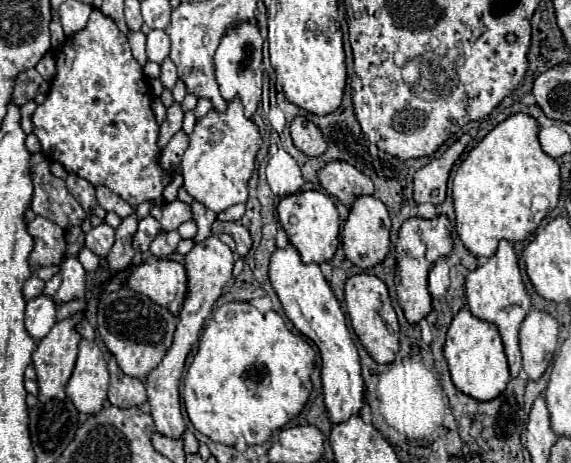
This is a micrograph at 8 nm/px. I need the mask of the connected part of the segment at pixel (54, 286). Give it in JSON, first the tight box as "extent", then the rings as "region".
{"extent":[44,258,86,306],"region":[[[64,258],[60,264],[60,272],[46,282],[44,296],[52,298],[58,306],[70,300],[84,298],[86,292],[86,270],[78,262],[78,258]]]}

